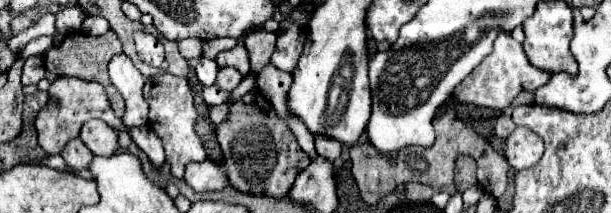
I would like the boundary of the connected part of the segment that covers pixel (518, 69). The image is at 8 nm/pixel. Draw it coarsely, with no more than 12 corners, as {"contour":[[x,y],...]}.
{"contour":[[499,34],[455,88],[459,102],[505,110],[551,74]]}

